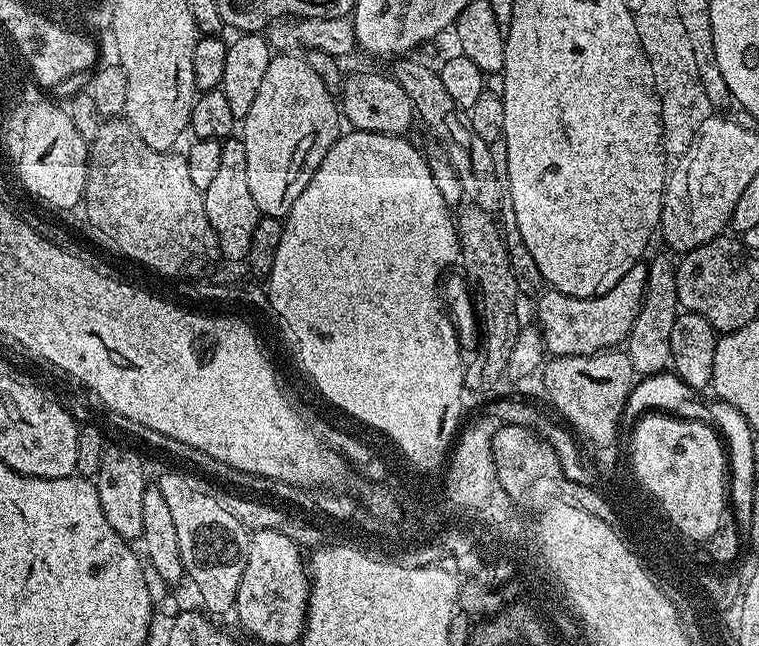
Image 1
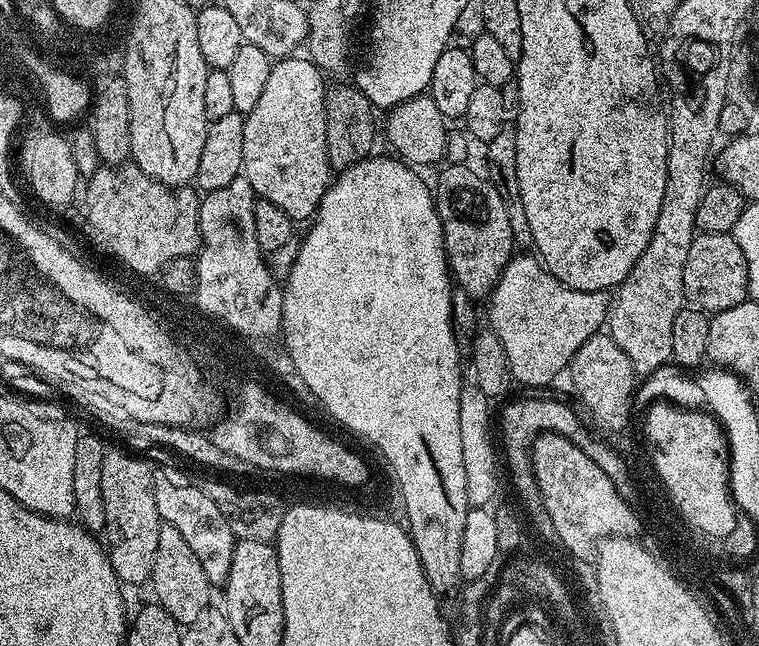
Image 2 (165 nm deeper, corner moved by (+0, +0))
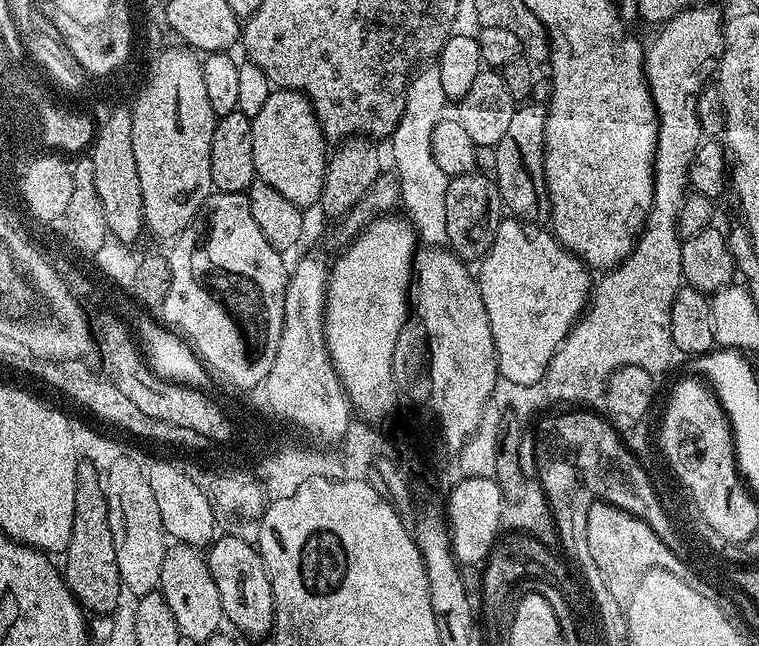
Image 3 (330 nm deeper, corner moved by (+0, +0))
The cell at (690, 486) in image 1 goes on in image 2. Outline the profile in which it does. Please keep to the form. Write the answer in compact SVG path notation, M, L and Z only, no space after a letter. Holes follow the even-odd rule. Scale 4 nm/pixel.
M667 402L653 403L647 409L642 431L657 443L657 463L677 504L693 524L705 532L726 538L734 529L738 509L728 485L728 437L719 420L704 410L692 411Z

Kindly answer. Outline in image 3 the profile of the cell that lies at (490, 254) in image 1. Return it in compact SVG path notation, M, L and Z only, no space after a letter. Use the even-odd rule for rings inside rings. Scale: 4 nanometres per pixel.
M474 171L465 176L454 176L446 186L447 247L465 262L479 261L488 253L502 219L500 191L489 177L487 180L480 175L479 171Z

